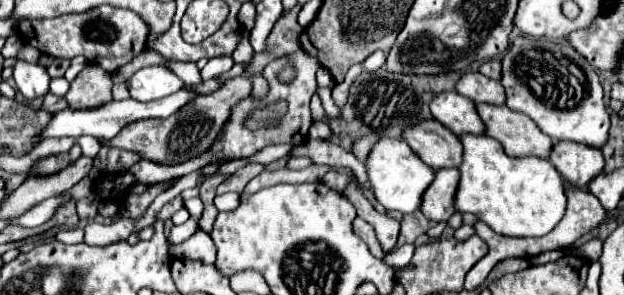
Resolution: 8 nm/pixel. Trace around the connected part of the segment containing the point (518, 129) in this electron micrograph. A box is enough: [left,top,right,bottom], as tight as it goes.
[476,104,554,156]

